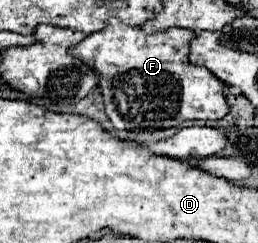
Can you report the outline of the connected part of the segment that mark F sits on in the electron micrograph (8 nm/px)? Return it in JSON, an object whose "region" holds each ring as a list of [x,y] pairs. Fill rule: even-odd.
{"region":[[[114,19],[104,29],[86,35],[82,43],[70,47],[70,53],[100,77],[98,89],[114,129],[144,133],[178,127],[188,119],[214,121],[228,113],[222,93],[226,85],[206,67],[194,67],[188,61],[188,43],[192,37],[194,31],[176,27],[146,35],[140,27],[130,27]]]}

